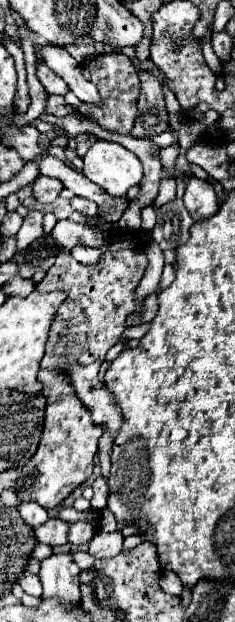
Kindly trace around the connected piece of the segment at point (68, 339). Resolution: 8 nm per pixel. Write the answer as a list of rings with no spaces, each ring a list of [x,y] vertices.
[[[137,233],[135,237],[111,237],[107,251],[101,255],[101,261],[91,267],[77,263],[71,251],[61,247],[59,255],[55,255],[55,265],[47,271],[45,279],[37,283],[37,291],[41,293],[55,289],[67,293],[67,299],[61,303],[51,323],[41,369],[61,369],[65,375],[69,375],[79,401],[91,411],[93,421],[109,431],[111,437],[115,437],[121,427],[121,415],[115,409],[111,391],[97,379],[97,373],[107,351],[119,341],[123,329],[127,327],[127,315],[137,311],[139,303],[135,301],[133,291],[149,265],[143,237],[145,233]]]

